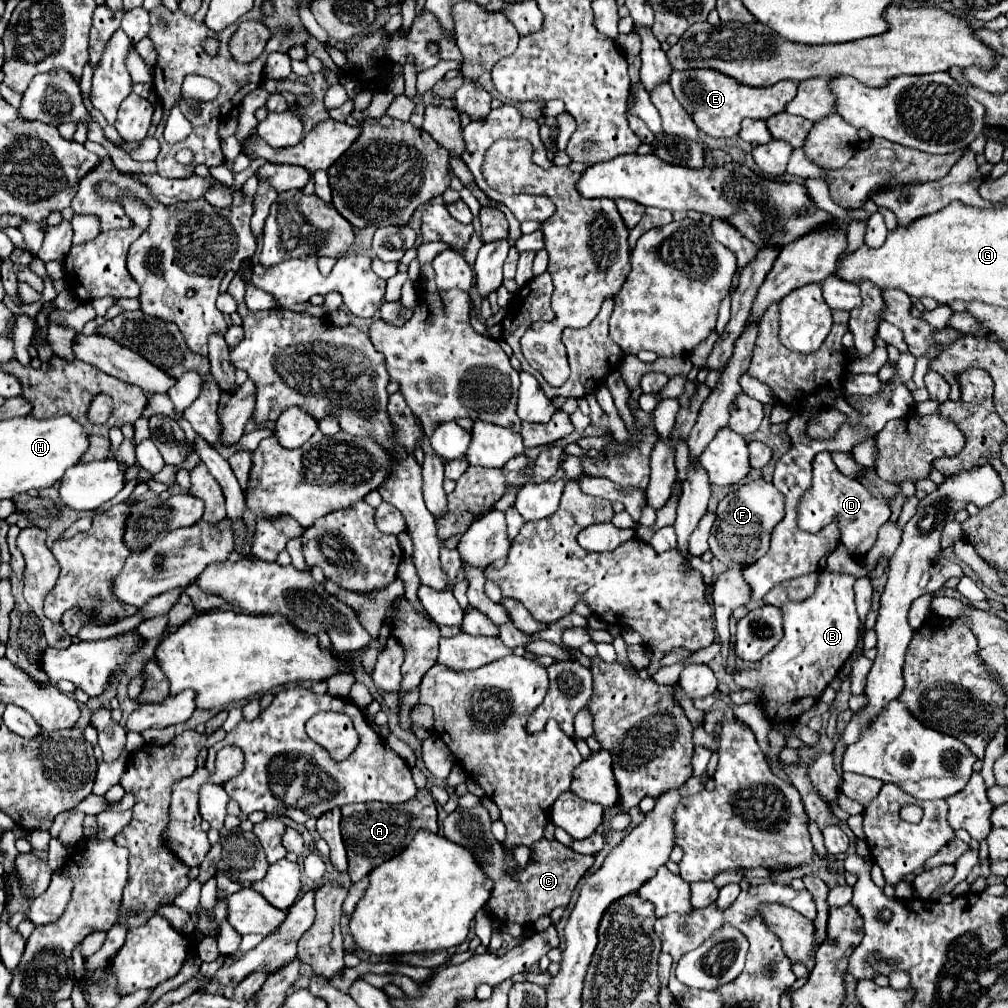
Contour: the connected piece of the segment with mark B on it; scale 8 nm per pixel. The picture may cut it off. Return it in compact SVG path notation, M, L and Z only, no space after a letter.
M822 571L818 575L818 585L812 597L800 603L788 601L780 607L786 627L786 635L782 637L782 641L760 661L758 667L746 667L734 673L734 681L738 687L760 691L758 703L770 723L770 761L780 761L778 755L788 743L784 727L788 727L790 733L806 745L816 745L820 741L820 731L812 731L798 721L802 713L816 705L822 691L832 683L832 679L840 673L840 669L856 649L860 619L854 605L854 581L856 577L846 573Z

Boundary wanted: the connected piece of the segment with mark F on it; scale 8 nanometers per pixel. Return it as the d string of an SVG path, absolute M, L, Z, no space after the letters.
M756 479L746 485L740 485L736 487L736 491L726 495L716 509L716 521L710 533L710 551L726 567L744 569L756 563L762 555L766 555L766 551L770 549L772 529L782 517L784 517L784 497L772 483Z

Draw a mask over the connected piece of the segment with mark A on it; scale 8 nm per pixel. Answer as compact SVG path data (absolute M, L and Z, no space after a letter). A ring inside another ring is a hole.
M420 789L420 797L414 797L400 805L388 805L388 803L354 803L342 807L342 839L348 851L348 875L352 881L360 881L364 875L368 875L376 865L382 865L384 861L396 857L406 849L406 845L412 841L416 831L430 829L438 831L438 813L436 803L428 789Z

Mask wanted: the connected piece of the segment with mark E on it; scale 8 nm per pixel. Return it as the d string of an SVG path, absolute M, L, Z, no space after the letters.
M716 69L672 71L670 85L674 89L674 97L686 109L686 113L692 117L692 121L698 125L698 129L702 129L704 133L708 133L712 137L738 135L740 123L746 117L768 119L776 113L782 113L798 89L798 85L794 81L780 81L768 89L756 89L750 85L740 85L738 81L730 81L730 77L716 73Z

